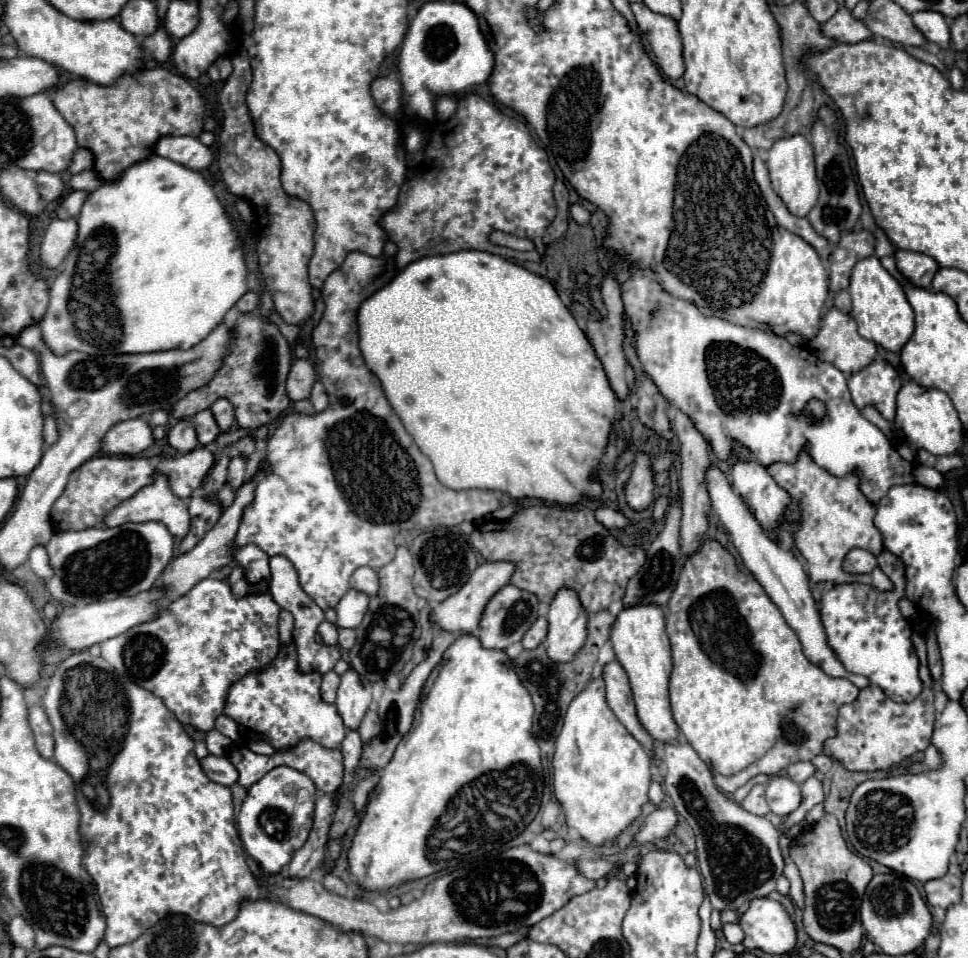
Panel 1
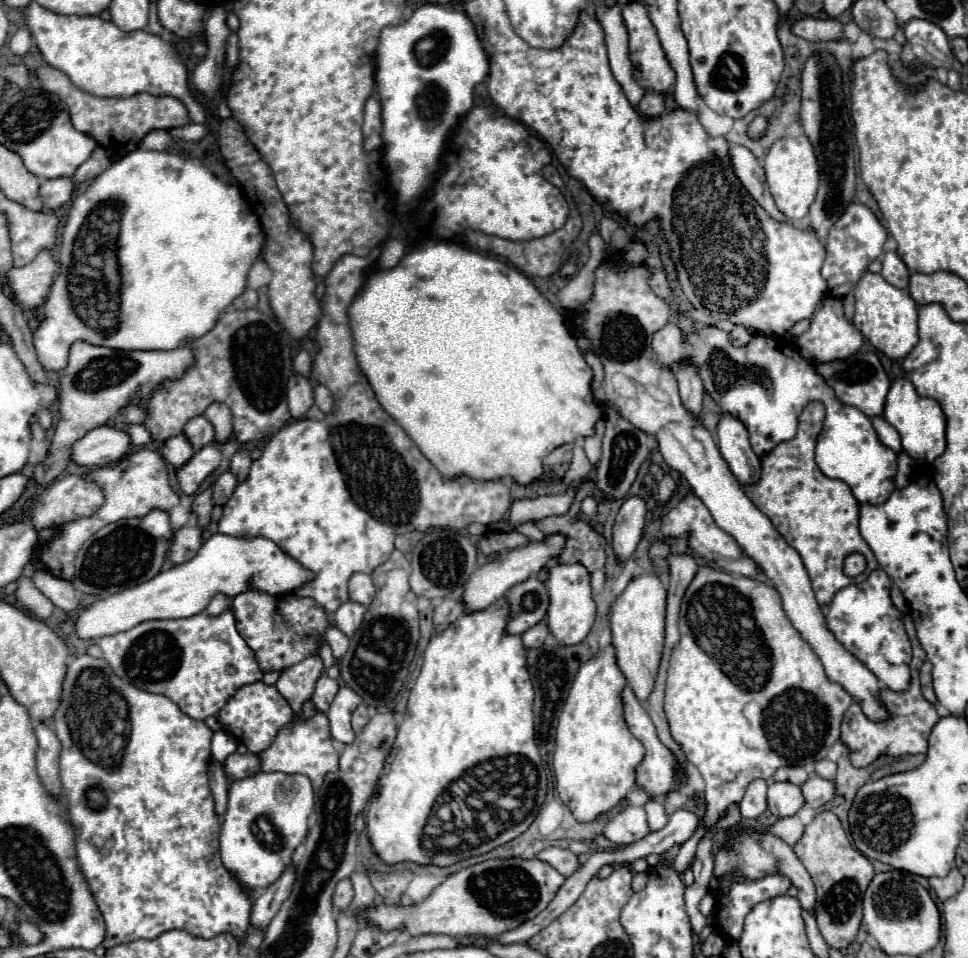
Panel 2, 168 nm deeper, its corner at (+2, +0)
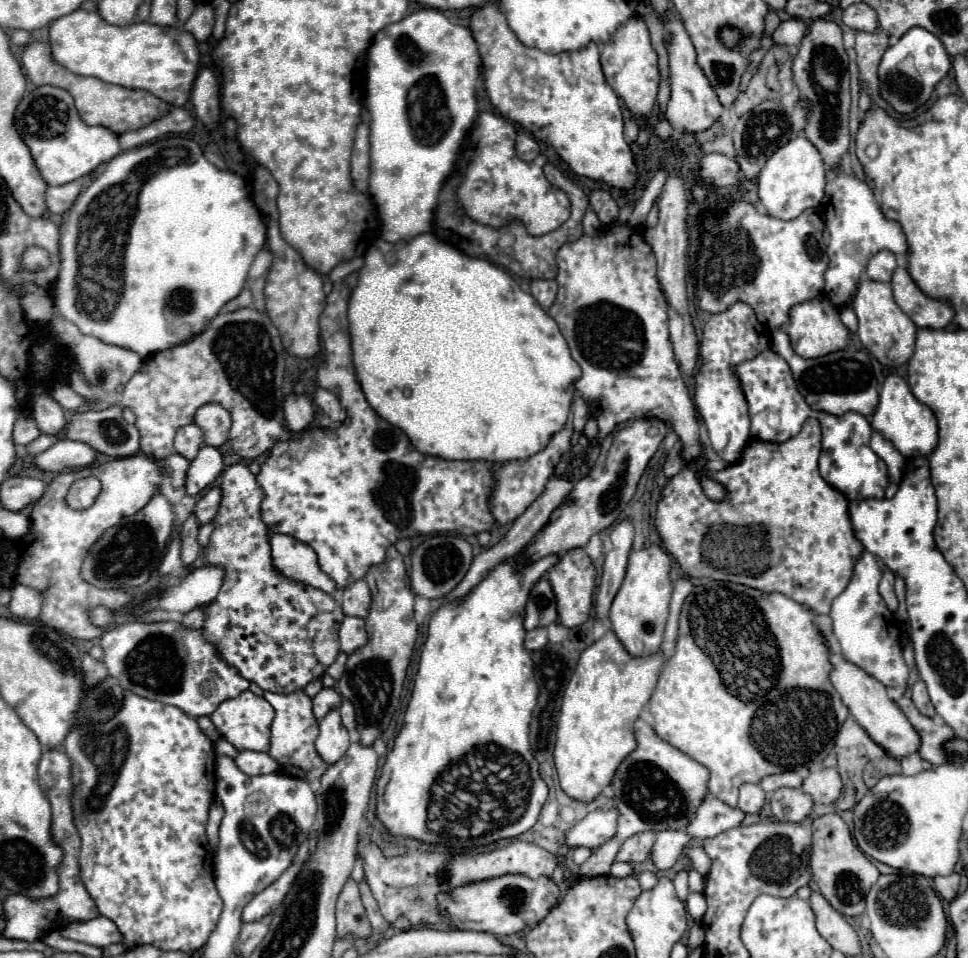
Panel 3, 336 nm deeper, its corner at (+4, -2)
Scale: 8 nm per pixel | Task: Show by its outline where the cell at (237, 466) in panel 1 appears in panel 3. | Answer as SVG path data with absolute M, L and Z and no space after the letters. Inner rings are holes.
M209 488L207 494L201 496L201 500L195 506L195 516L199 524L211 522L219 510L219 504L221 504L221 488Z

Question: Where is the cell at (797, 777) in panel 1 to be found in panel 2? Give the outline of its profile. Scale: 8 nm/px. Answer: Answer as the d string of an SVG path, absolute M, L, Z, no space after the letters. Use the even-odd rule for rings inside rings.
M787 766L787 768L781 768L773 774L775 782L791 782L797 786L801 786L807 778L809 778L809 774L803 766Z

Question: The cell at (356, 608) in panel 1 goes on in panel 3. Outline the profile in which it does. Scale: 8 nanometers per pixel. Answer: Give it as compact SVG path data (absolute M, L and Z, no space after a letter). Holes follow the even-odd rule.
M345 616L341 626L339 626L339 640L341 640L341 650L345 654L351 654L359 644L367 642L365 634L365 620L357 616Z

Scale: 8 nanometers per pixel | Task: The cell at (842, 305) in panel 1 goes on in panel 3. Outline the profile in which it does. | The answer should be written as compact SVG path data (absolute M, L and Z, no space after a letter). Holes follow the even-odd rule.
M845 306L841 310L841 322L851 330L851 332L857 332L857 320L855 320L855 312L851 306Z

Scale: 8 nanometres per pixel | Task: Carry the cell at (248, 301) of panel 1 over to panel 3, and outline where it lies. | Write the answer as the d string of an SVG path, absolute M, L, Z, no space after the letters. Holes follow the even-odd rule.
M245 288L237 298L233 298L231 302L225 304L225 310L227 310L227 312L233 312L233 310L239 310L239 308L247 308L247 306L251 306L251 302L253 302L251 290Z

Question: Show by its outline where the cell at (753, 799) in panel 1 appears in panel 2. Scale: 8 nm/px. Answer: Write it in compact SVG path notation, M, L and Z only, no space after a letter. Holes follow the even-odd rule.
M753 780L745 796L739 804L739 812L743 818L759 818L767 808L767 782L765 780Z

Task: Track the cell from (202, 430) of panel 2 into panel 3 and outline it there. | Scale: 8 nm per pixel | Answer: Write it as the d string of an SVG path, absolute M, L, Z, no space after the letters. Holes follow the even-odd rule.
M193 422L187 426L181 426L175 436L175 452L181 456L187 456L187 460L193 460L203 446L203 430Z

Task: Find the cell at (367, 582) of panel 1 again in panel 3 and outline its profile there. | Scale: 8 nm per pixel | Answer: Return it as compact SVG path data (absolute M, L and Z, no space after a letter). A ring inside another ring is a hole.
M357 580L351 586L347 586L343 590L341 606L343 606L343 612L347 616L365 618L367 612L369 612L369 606L371 606L371 592L369 592L367 582L365 580Z

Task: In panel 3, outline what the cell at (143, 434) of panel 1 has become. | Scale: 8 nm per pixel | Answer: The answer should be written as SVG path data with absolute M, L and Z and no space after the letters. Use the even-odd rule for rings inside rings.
M59 440L49 450L35 456L35 464L41 470L61 472L65 468L85 468L97 460L97 450L85 442L75 440Z

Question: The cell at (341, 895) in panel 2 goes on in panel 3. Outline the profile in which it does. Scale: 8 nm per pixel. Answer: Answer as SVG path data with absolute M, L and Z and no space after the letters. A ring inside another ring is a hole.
M353 878L347 880L337 900L337 936L341 938L349 932L353 934L353 938L365 938L371 932L371 924L365 916L365 910L359 898L357 882Z

